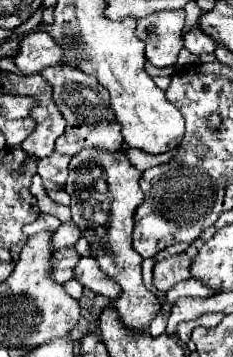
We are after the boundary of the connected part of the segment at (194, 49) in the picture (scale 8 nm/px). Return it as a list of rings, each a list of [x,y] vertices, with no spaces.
[[[194,25],[194,27],[186,33],[186,37],[184,37],[184,47],[186,47],[190,53],[194,53],[194,55],[202,55],[202,53],[214,53],[216,43],[214,43],[208,35],[204,35],[204,33],[198,29],[198,25]]]

